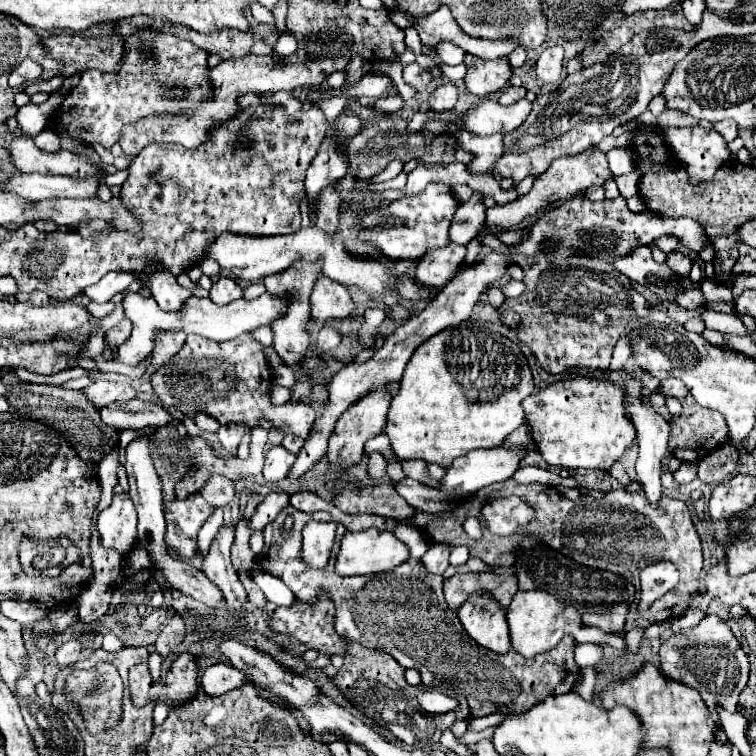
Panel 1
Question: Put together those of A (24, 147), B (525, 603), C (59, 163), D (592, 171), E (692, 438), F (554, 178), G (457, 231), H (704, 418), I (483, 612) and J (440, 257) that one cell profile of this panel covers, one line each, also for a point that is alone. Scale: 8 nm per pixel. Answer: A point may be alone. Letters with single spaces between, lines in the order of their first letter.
A C
B
D F
E H
G
I
J

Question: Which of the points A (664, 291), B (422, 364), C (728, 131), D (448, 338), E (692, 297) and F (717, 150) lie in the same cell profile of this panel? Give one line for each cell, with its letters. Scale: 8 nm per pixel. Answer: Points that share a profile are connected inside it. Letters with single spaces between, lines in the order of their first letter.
A
B D
C
E
F

